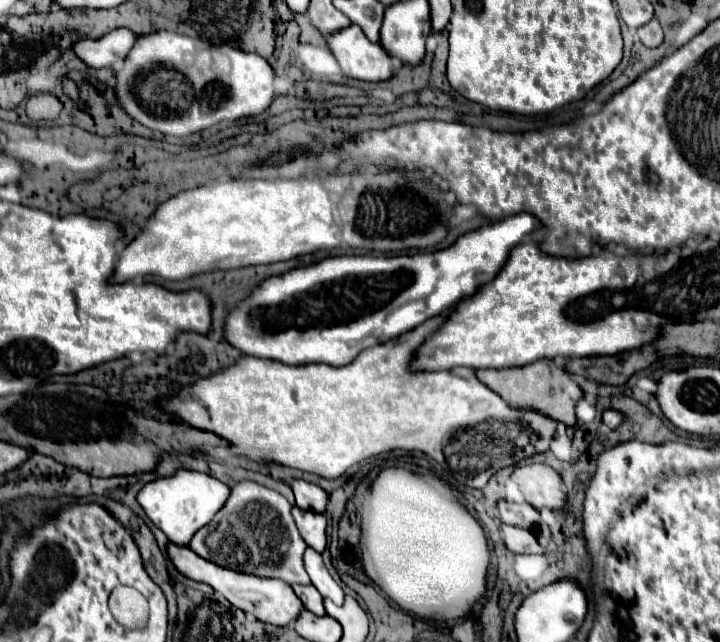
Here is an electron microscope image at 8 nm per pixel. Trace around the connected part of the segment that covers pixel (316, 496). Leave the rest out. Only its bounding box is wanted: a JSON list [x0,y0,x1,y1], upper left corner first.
[292,480,328,512]

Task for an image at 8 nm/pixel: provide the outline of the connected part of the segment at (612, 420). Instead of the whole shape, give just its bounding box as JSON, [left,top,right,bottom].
[602,410,622,430]

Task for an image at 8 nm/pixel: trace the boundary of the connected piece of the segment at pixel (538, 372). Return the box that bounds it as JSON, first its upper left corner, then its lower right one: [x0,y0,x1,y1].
[476,360,582,426]

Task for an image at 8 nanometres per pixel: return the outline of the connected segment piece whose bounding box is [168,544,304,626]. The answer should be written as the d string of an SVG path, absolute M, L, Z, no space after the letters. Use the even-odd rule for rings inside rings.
M168 544L168 556L174 562L174 566L178 568L178 572L182 572L184 576L188 576L188 578L192 578L196 582L210 584L232 606L254 614L258 620L262 620L266 624L288 626L304 610L302 602L296 598L296 594L294 594L294 590L290 588L288 582L282 582L282 580L276 580L276 578L272 578L272 580L270 578L268 580L266 578L254 578L254 574L248 576L248 574L238 574L236 570L226 570L224 566L212 566L204 558L198 558L198 554L194 554L188 546Z

